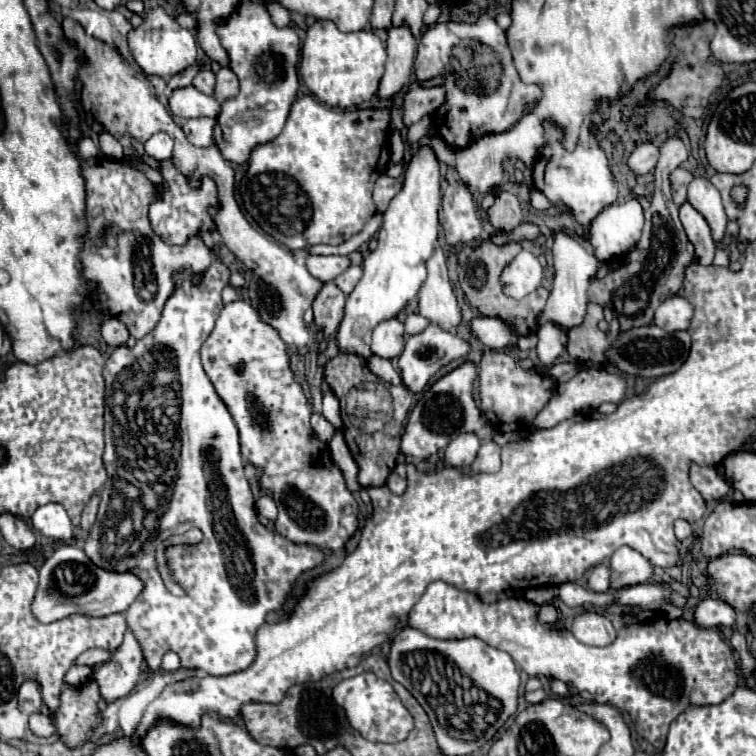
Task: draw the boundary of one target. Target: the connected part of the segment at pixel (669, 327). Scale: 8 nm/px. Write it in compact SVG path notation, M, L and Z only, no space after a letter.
M671 296L667 298L657 310L655 310L655 324L667 332L675 330L687 330L691 324L695 308L691 302L683 296Z

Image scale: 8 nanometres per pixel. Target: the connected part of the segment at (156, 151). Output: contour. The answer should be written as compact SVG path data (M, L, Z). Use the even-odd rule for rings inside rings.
M157 132L145 142L145 152L155 160L167 160L173 154L173 140L169 138L169 134Z

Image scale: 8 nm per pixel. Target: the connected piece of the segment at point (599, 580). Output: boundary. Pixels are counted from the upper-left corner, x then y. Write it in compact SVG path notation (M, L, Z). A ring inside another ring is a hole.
M599 564L591 570L587 586L595 592L607 592L609 590L609 566L607 564Z

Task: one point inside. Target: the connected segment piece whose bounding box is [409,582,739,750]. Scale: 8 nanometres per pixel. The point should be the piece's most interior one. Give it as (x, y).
(654, 671)

